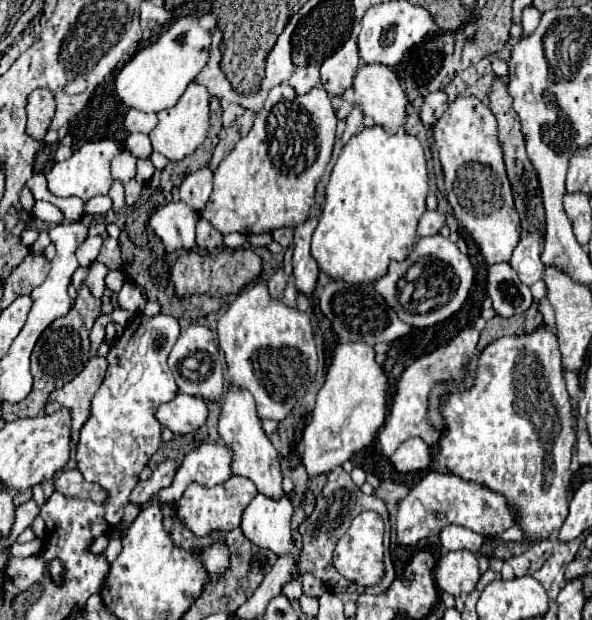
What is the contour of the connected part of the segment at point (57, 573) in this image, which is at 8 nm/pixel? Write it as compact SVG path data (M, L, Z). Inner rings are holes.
M56 557L56 559L50 559L46 563L46 571L48 571L48 577L56 583L56 585L62 585L64 583L64 573L66 573L66 565Z

